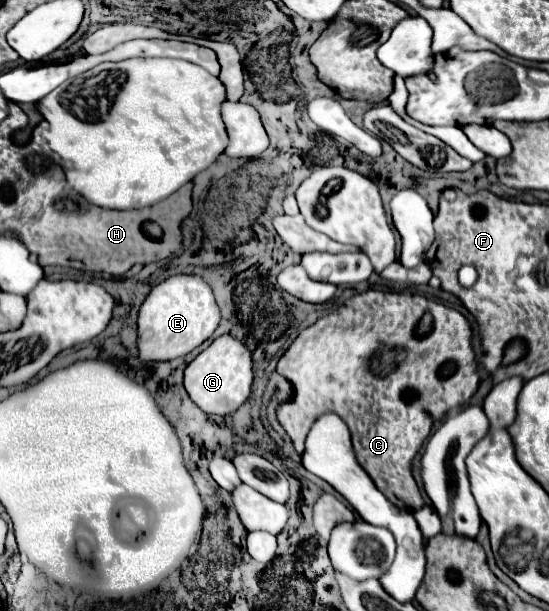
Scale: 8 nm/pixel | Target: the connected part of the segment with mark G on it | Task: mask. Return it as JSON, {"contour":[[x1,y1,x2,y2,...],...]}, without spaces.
{"contour":[[223,334,211,342,189,366,185,368,185,390,191,400,207,414,227,416,233,414,251,394,253,382,253,360,249,348,233,338,231,334]]}

